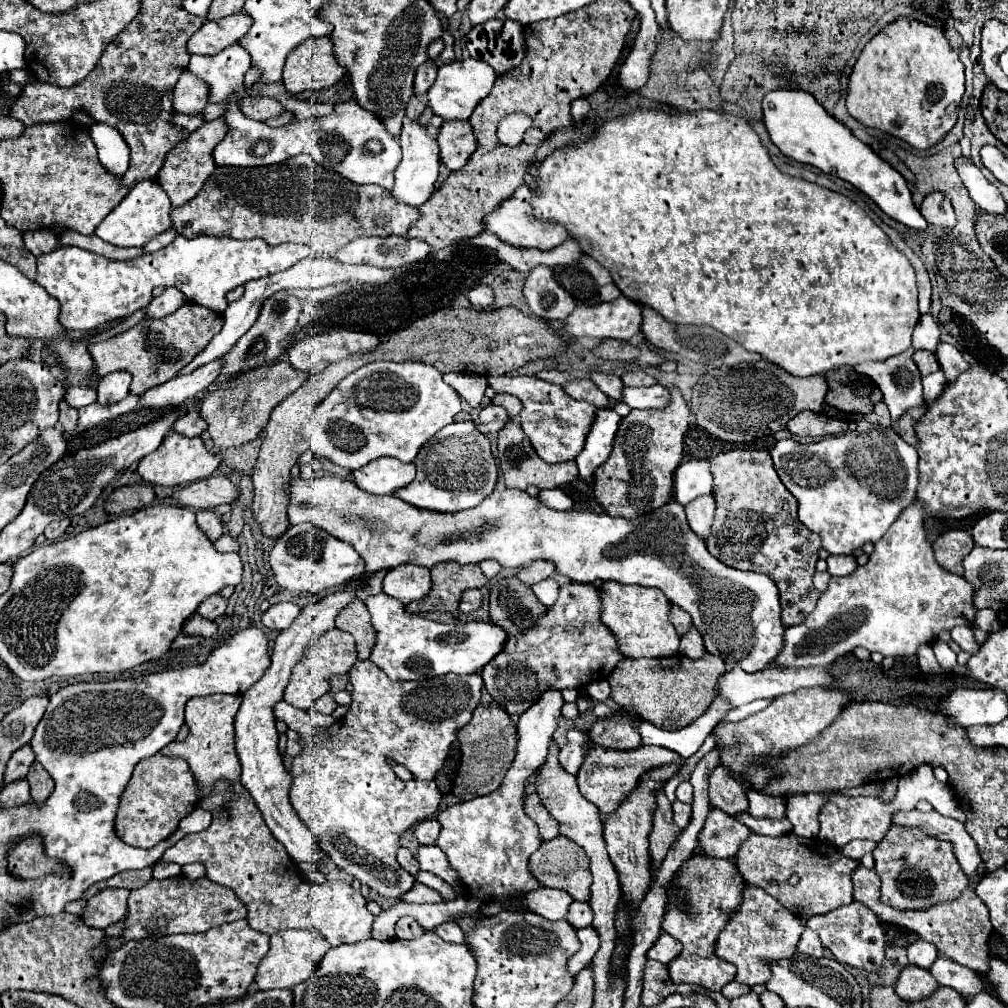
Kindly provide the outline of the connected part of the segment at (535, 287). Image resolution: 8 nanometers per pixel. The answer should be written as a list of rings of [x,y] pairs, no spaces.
[[[546,265],[530,271],[524,297],[532,313],[548,321],[564,321],[576,307],[576,299],[554,281],[552,269]]]

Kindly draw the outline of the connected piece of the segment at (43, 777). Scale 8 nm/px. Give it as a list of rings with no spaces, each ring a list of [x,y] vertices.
[[[34,761],[32,767],[30,767],[30,771],[28,771],[28,775],[26,775],[26,779],[30,783],[30,795],[32,795],[32,799],[38,801],[38,803],[46,801],[48,795],[50,795],[50,791],[54,789],[54,779],[50,777],[50,773],[38,761]]]

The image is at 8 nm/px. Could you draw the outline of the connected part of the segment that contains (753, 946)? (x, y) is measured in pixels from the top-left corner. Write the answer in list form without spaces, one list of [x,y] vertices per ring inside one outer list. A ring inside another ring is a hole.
[[[744,887],[744,901],[740,909],[732,915],[730,925],[726,925],[718,937],[716,953],[734,963],[738,973],[736,979],[746,985],[766,983],[772,975],[772,965],[778,963],[778,959],[788,959],[794,955],[798,939],[804,931],[802,921],[792,915],[788,909],[784,909],[774,897],[770,897],[764,889],[758,887]]]

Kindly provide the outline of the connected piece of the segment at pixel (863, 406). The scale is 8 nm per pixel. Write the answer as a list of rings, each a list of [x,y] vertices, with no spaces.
[[[852,367],[828,371],[826,381],[830,387],[826,403],[840,411],[866,415],[874,411],[874,405],[878,401],[882,401],[882,393],[874,385],[874,381],[866,375],[856,373]]]

